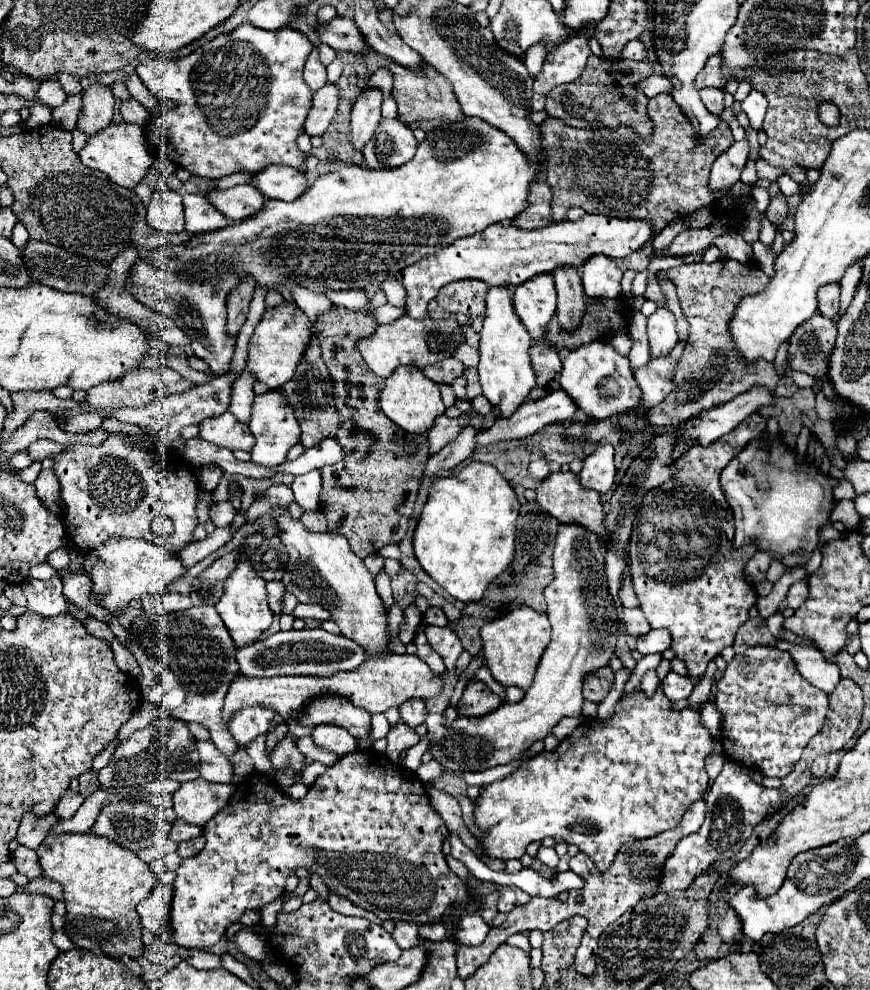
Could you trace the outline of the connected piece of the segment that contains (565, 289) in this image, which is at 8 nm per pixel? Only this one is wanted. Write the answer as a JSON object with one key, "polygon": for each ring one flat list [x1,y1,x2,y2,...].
{"polygon":[[558,266,554,270,554,280,558,290,558,320,562,328,574,330,584,314,584,290,578,268]]}

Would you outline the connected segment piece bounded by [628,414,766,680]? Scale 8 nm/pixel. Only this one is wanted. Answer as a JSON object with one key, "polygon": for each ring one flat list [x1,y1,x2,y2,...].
{"polygon":[[752,414,742,424,738,424,730,434,724,434,716,442,708,446,690,446,676,460,676,476,644,496,642,508,638,510,634,520,634,530,628,548,628,566,634,592,640,600,640,608,650,628,670,630,670,648,674,650,676,658,684,660,688,668,688,678,692,680,700,680,706,672,708,662,716,658,726,646,732,646,738,626,742,626,748,620,748,610,758,600,756,590,744,578,744,566,756,554,756,550,754,546,742,546,738,550,732,546,734,520,732,510,718,484,718,476,722,468,764,430,766,420,760,414]]}

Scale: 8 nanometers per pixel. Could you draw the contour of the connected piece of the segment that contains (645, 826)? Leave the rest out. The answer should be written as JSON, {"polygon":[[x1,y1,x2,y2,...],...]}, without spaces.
{"polygon":[[658,688,652,698,644,692,622,696,610,720,586,720,554,752,540,752,522,762,522,766,504,780,488,784,476,800,476,824,484,832,482,846,488,856,510,860,522,858,530,842,546,836,560,836,566,844,576,844,600,872,604,872,622,842,630,838,650,838,680,824,688,806,700,800,708,788,704,770,706,756,720,742,700,722,696,710,684,708,674,712,672,704]]}

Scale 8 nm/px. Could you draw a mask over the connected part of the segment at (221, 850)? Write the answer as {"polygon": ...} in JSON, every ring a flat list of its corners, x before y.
{"polygon":[[358,750,358,752,342,756,334,766,330,766,322,776,316,778,316,782,310,786,308,794,302,800,288,798,282,790,278,790,276,784,272,784,272,780,266,774,252,772,236,786,236,792,230,798,230,802,204,826,202,834,206,838,204,850,192,858,182,860,180,868,176,870,174,900,171,904,170,918,164,924,164,929,171,930,172,926,174,942,178,946,184,946,184,948,210,948,210,946,214,946,224,936,228,926,238,922,246,910,260,910,266,904,280,898,285,892,286,878,292,872,296,872,296,868,300,868,300,866,318,874,324,880,324,884,330,888,330,892,348,898,350,902,354,902,360,908,372,910,382,920,410,920,410,922,418,922,418,924,430,924,430,922,434,922,434,918,438,918,438,914,442,914,442,910,446,910,446,906,450,906,450,902,462,902,462,898,466,898,466,884,460,880,460,888,458,888,458,876,448,868,444,854,442,854,442,840,446,838,448,828,446,828,444,820,440,818,440,814,430,806,422,780,416,774,412,774,410,770,406,770,404,766,390,762,382,754]]}

